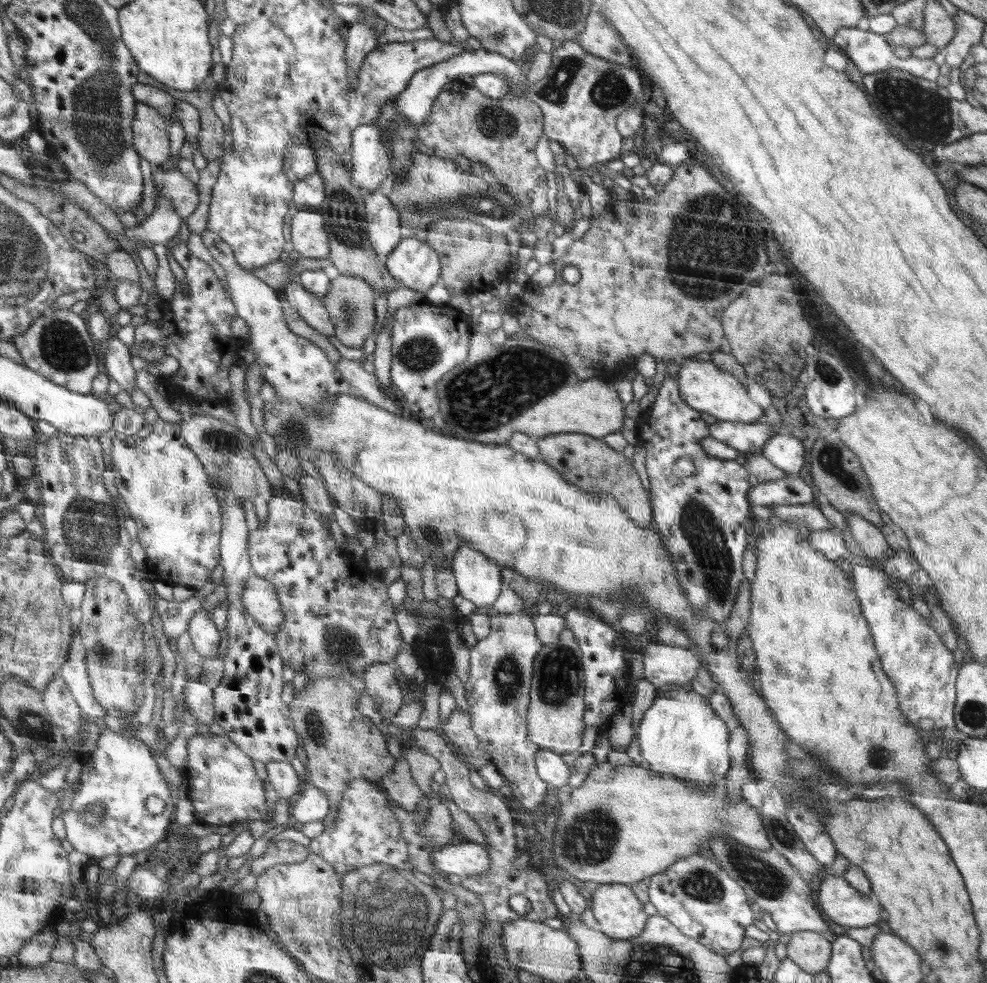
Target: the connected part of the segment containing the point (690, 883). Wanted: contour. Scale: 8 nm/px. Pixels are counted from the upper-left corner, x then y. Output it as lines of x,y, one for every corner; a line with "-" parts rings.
700,853
684,857
671,864
666,871
650,877
649,901
657,908
659,915
665,916
676,928
686,936
699,941
706,948
712,949
723,957
739,950
744,940
744,930
754,922
754,914
744,894
745,889
724,869
720,870
719,863
703,858

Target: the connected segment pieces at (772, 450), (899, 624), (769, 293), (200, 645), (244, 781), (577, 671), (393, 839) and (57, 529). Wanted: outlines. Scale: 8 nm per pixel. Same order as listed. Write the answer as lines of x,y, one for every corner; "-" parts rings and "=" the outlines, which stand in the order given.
786,431
773,434
763,451
759,452
766,460
785,470
786,473
798,473
804,464
804,454
806,454
802,442
=
855,564
851,575
868,628
871,628
875,648
883,660
884,672
895,685
900,710
918,729
950,728
954,732
954,694
957,694
954,682
957,682
958,668
952,652
920,618
920,614
904,604
886,575
860,564
=
772,274
760,280
756,286
750,286
740,294
739,298
727,307
724,312
723,325
725,335
732,348
731,355
740,363
746,374
760,386
767,388
773,396
782,397
792,390
798,382
798,376
804,366
804,348
814,340
812,326
802,316
798,296
792,290
792,282
784,274
=
210,611
198,612
190,623
189,633
196,648
204,658
219,658
222,646
222,632
214,623
=
195,736
188,743
190,795
198,822
216,826
230,826
242,821
265,820
268,812
262,780
256,776
250,757
228,736
=
565,629
558,638
558,641
545,644
542,650
538,651
534,658
532,667
531,690
530,690
530,708
527,710
527,731
528,738
539,745
541,749
550,749
558,754
574,753
574,750
582,742
584,734
584,688
582,682
585,682
585,670
582,670
583,656
580,656
579,642
572,631
=
352,779
344,791
338,818
330,826
325,826
318,838
311,840
308,849
331,864
341,880
347,872
376,862
392,864
402,871
410,871
413,869
409,861
410,852
394,807
381,786
366,779
=
61,431
58,436
42,440
36,451
38,476
43,484
41,517
46,525
45,541
65,581
88,582
98,576
116,580
131,598
139,620
151,622
157,602
150,600
132,558
134,540
126,529
126,519
131,516
129,508
119,499
114,500
102,479
106,460
100,435
74,436

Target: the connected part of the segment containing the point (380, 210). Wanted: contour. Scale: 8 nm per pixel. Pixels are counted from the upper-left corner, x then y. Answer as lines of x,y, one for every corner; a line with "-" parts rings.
378,189
367,193
365,220
368,236
371,236
372,248
381,255
388,256
400,243
400,212
394,208
386,195

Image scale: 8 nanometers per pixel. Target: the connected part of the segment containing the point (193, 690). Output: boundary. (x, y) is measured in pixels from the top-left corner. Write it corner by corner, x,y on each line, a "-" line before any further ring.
188,680
185,688
186,710
198,719
198,725
206,724
210,726
216,720
216,710
214,710
214,688
212,685
204,684
198,680

